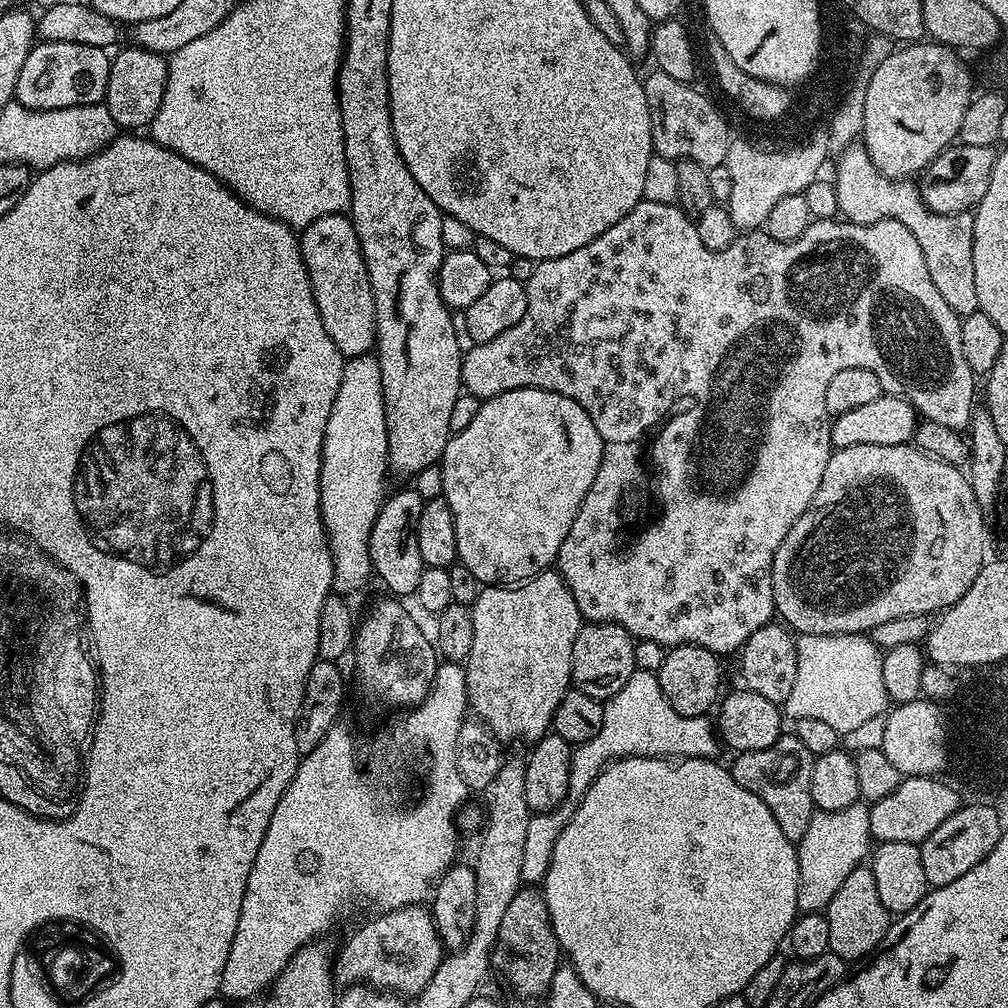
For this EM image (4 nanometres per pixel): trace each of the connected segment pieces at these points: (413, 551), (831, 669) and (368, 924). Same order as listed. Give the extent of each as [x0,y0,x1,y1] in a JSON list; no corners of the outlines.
[[368,486,425,598],[782,634,889,734],[334,904,446,998]]

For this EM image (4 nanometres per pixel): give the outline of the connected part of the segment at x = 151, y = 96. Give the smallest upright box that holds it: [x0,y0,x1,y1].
[102,47,168,130]

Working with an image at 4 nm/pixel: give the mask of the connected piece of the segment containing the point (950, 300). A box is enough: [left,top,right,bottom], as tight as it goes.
[834,142,980,318]

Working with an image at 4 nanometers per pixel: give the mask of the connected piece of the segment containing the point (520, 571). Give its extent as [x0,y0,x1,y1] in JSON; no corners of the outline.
[440,388,604,586]

